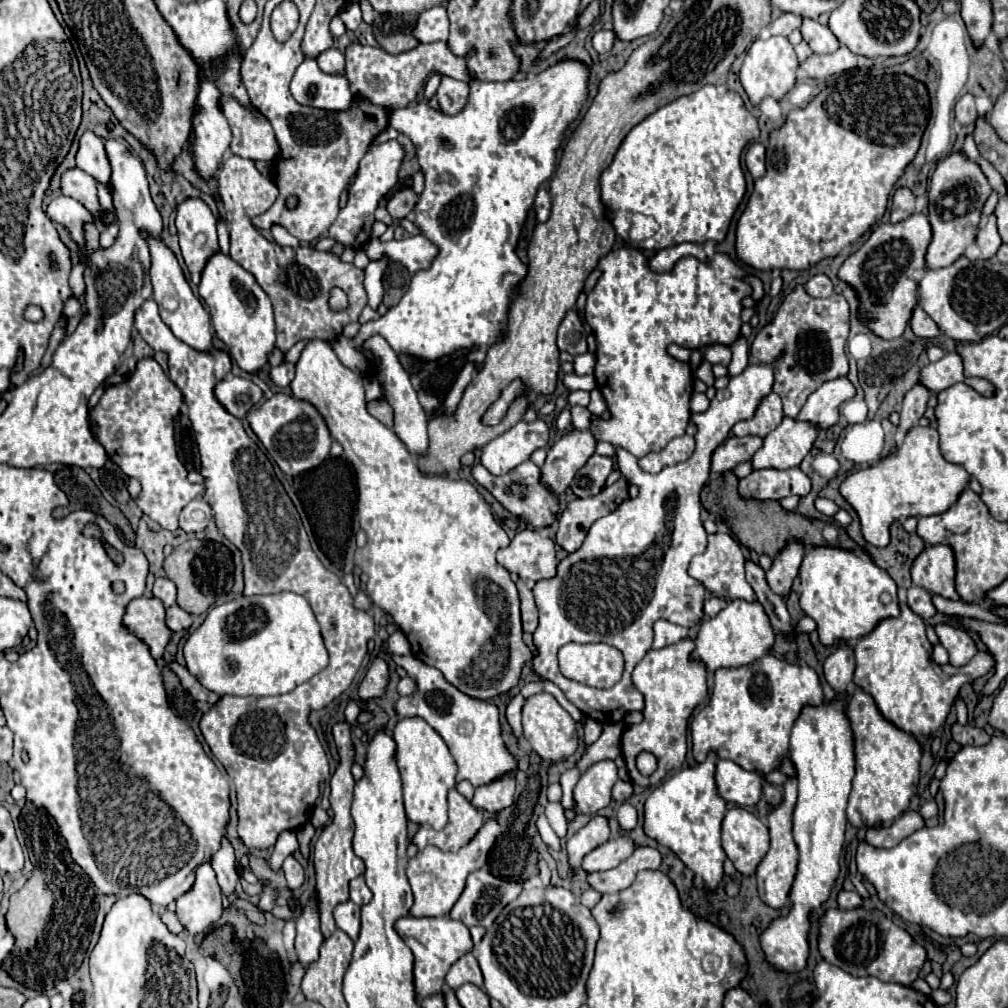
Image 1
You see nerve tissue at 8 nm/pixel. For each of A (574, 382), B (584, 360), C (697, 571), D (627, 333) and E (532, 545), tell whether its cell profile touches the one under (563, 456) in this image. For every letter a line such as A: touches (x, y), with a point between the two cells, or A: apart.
A: apart
B: apart
C: apart
D: touches (592, 434)
E: apart

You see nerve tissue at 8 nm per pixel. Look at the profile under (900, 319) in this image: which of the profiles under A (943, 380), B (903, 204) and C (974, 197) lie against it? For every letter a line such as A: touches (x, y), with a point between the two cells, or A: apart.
A: apart
B: touches (903, 219)
C: touches (931, 237)

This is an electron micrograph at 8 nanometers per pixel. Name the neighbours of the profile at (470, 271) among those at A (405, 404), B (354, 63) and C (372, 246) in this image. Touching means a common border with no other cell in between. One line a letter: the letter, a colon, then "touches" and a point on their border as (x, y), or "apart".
A: touches (383, 338)
B: touches (402, 107)
C: touches (434, 256)

